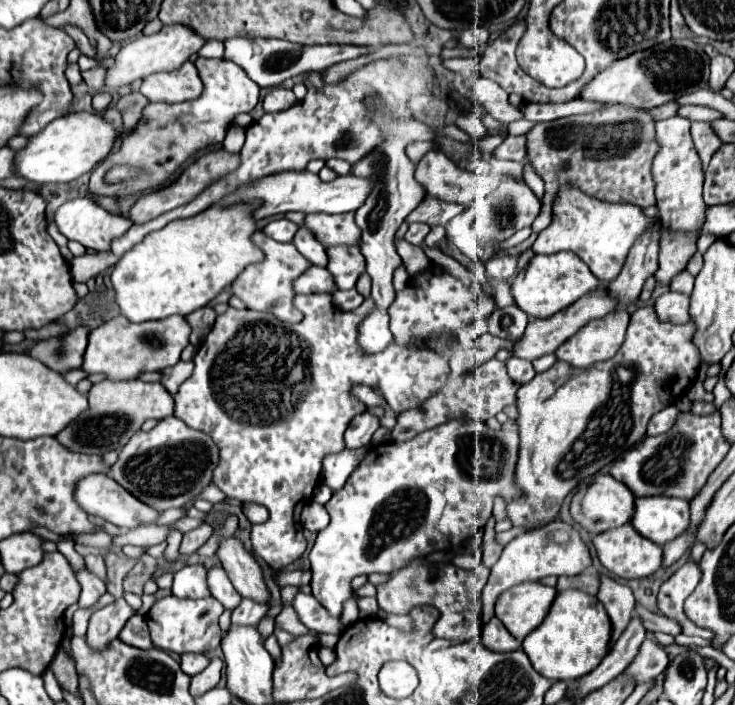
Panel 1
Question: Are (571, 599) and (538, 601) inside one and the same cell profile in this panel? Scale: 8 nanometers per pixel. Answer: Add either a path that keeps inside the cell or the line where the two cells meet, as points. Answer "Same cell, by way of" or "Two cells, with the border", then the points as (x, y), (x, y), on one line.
Two cells, with the border (520, 642), (524, 641), (524, 638), (530, 632), (534, 632), (544, 622), (544, 618), (550, 612), (552, 602), (556, 599), (558, 591)

